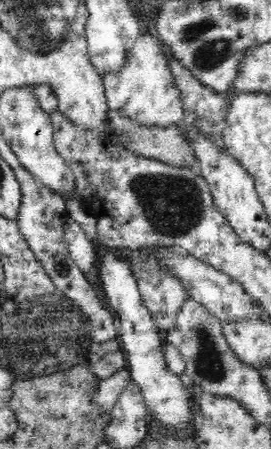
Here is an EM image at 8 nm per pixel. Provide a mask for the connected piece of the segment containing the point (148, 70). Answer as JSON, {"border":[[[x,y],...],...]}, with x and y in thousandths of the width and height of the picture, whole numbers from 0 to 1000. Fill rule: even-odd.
{"border":[[[539,67],[494,96],[472,131],[435,163],[376,167],[387,214],[406,245],[439,249],[517,278],[620,283],[657,278],[679,265],[683,247],[664,220],[664,203],[646,192],[624,156],[620,109],[594,87],[554,78]]]}

